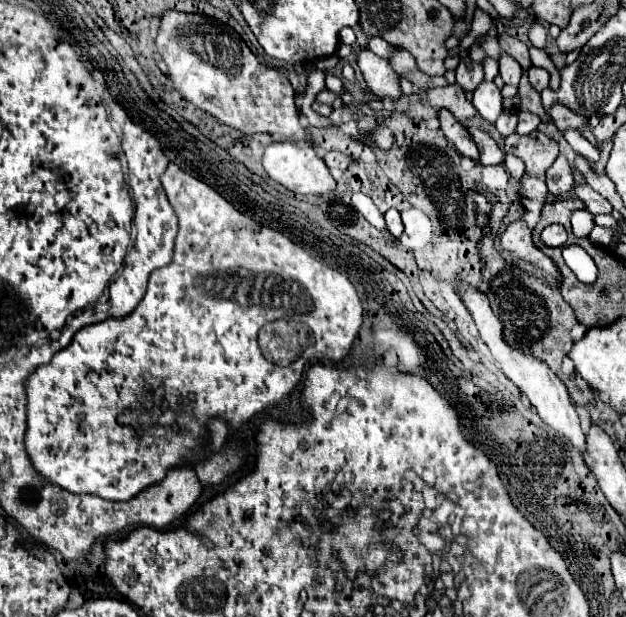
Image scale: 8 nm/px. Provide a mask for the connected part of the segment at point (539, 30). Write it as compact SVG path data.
M534 22L528 33L531 43L537 48L544 48L548 32L537 22Z

